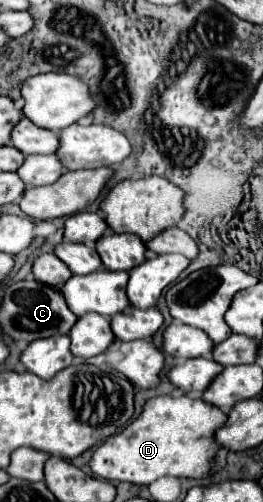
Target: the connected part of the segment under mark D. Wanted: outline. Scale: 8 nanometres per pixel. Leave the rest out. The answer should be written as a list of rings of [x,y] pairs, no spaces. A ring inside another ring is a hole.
[[[156,396],[150,398],[142,410],[142,414],[130,422],[120,434],[114,434],[106,438],[96,452],[92,454],[90,468],[96,476],[110,480],[110,482],[130,482],[138,486],[148,486],[156,478],[162,476],[176,476],[176,478],[206,478],[212,472],[214,458],[218,450],[222,448],[214,434],[218,428],[222,428],[226,422],[226,414],[204,400],[190,400],[188,396]]]

